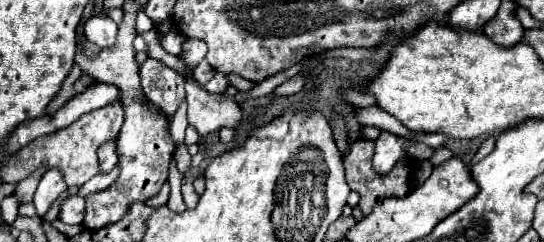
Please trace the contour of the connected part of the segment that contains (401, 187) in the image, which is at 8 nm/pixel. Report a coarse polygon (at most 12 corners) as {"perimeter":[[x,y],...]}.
{"perimeter":[[356,140],[344,156],[346,182],[370,214],[384,198],[412,190],[414,164],[402,160],[386,176],[372,170],[374,144]]}

